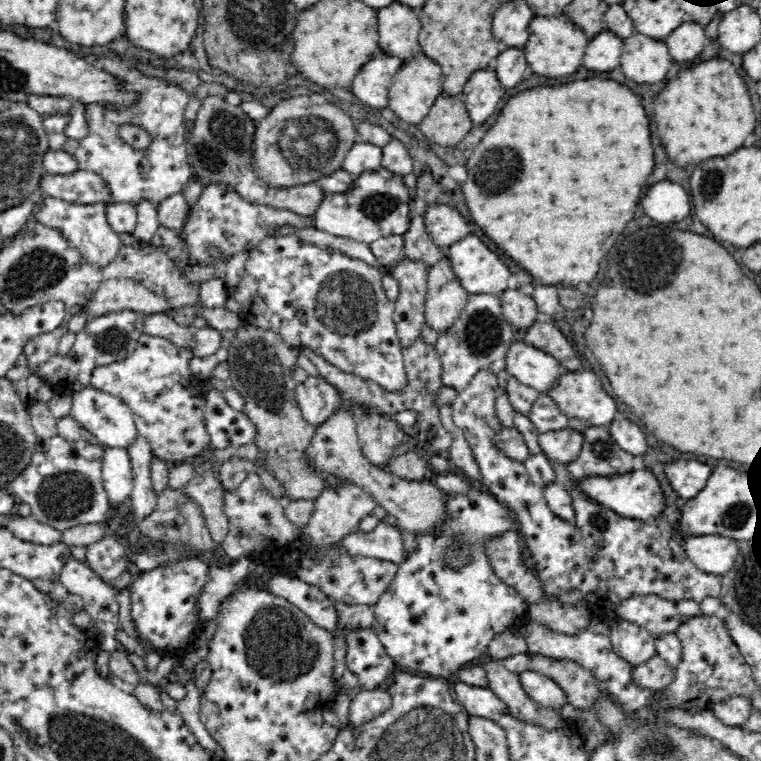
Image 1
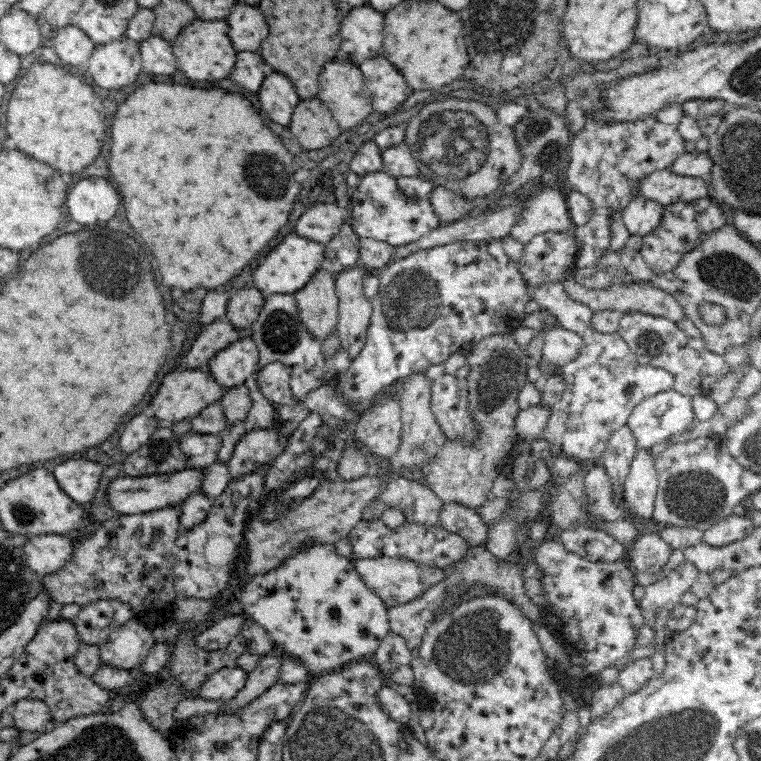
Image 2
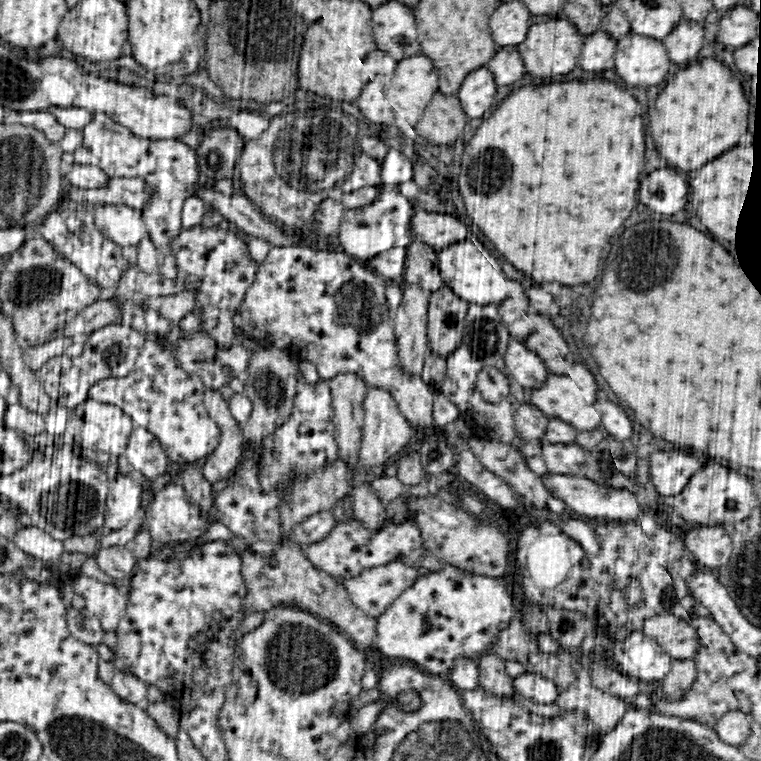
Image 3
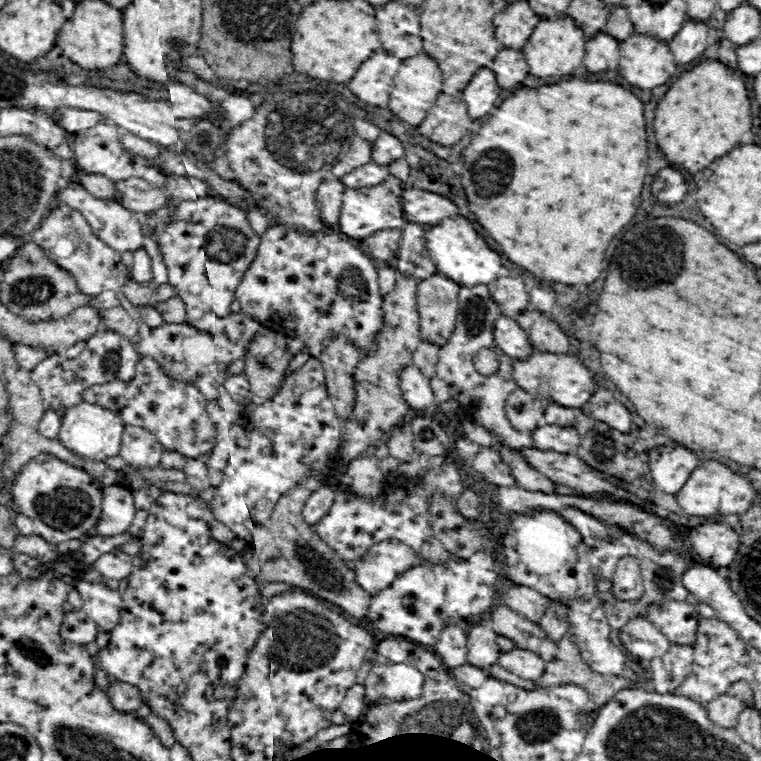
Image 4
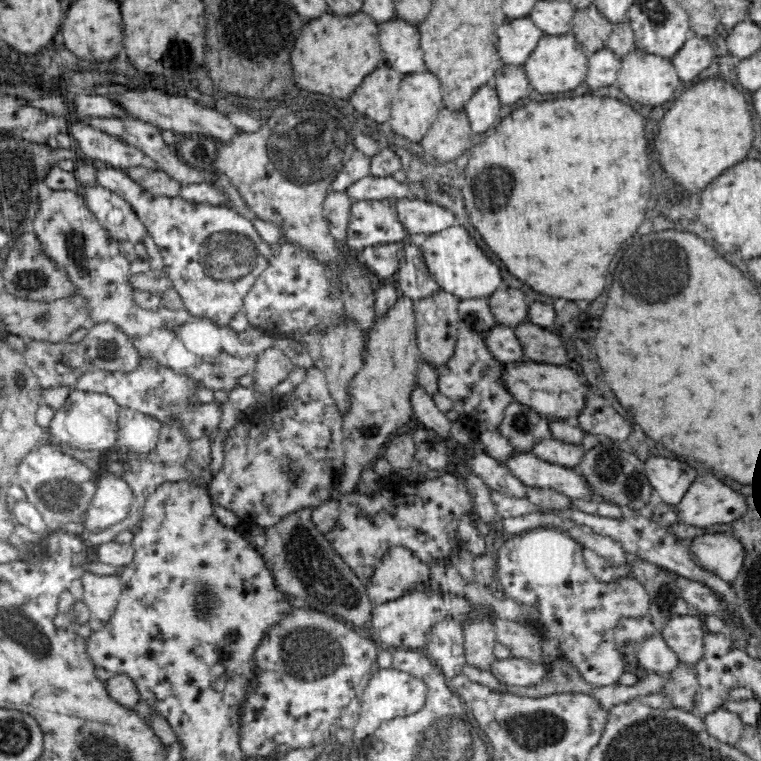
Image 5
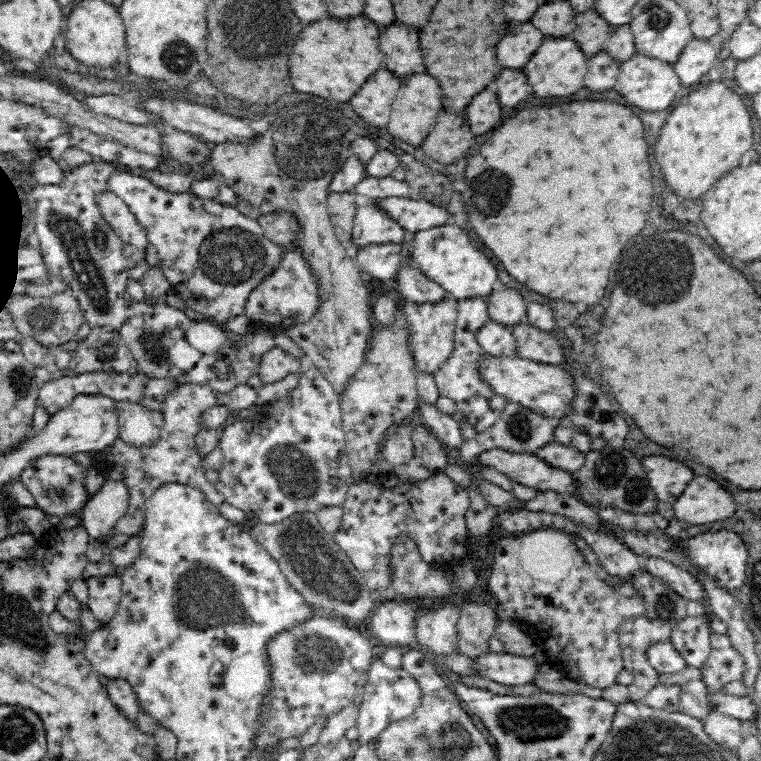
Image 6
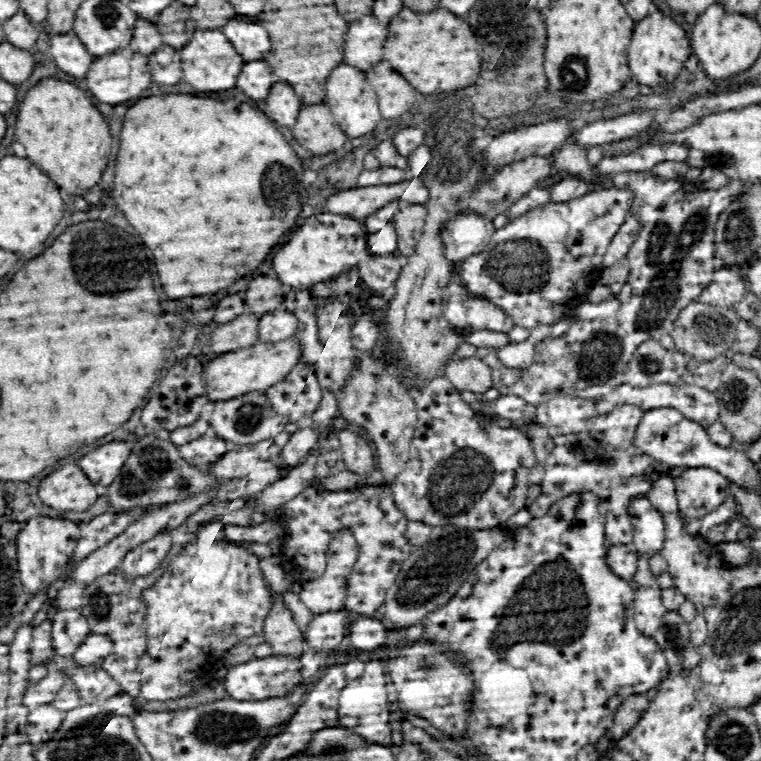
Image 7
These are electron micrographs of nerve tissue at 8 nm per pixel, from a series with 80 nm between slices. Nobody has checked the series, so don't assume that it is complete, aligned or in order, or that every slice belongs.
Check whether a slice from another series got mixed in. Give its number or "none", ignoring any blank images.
none

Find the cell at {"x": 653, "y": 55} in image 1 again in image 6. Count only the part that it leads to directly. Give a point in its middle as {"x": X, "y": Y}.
{"x": 648, "y": 83}

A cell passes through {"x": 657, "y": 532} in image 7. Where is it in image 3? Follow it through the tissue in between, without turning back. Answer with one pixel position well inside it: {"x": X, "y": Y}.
{"x": 125, "y": 497}

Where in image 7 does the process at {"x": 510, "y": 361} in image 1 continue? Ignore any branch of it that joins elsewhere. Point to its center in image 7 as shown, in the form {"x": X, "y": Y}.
{"x": 274, "y": 326}

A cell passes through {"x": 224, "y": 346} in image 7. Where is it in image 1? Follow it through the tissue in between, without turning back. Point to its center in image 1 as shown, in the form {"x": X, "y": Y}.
{"x": 545, "y": 337}

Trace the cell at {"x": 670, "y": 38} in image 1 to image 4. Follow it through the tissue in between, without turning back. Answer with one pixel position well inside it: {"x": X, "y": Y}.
{"x": 691, "y": 42}

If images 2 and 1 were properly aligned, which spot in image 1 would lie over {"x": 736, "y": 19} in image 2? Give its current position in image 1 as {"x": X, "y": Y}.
{"x": 24, "y": 19}

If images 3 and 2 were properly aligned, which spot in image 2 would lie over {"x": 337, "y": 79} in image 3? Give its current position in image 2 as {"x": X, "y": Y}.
{"x": 428, "y": 70}

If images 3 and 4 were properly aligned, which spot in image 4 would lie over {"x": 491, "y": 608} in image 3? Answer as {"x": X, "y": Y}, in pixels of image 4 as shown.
{"x": 484, "y": 587}

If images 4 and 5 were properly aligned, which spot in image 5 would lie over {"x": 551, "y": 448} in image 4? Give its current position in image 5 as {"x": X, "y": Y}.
{"x": 553, "y": 460}

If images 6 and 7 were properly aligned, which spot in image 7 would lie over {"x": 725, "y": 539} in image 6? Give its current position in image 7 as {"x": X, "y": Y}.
{"x": 41, "y": 528}

